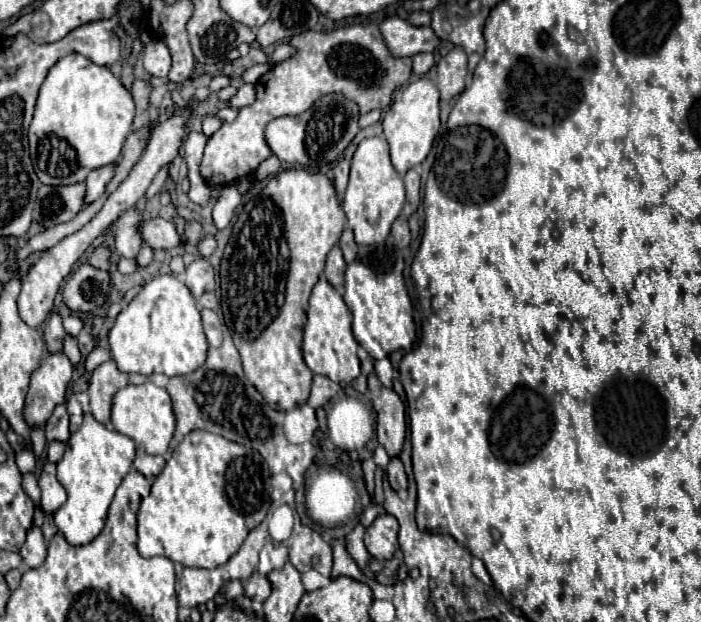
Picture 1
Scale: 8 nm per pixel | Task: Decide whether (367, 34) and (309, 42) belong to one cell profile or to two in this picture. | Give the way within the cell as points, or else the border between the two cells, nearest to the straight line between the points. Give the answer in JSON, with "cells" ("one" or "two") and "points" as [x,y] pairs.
{"cells":"one","points":[[338,37]]}

